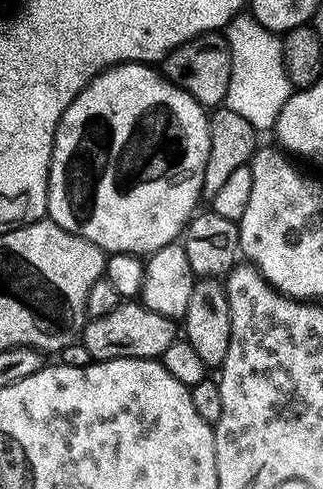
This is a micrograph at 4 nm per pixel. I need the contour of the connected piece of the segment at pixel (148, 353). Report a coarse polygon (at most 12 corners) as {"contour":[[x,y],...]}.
{"contour":[[138,300],[89,319],[80,343],[95,362],[161,359],[175,319]]}

